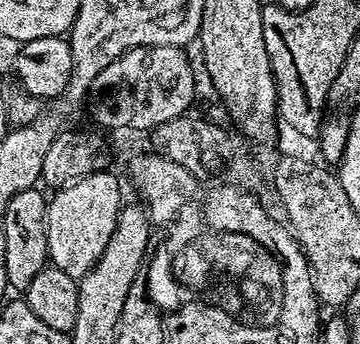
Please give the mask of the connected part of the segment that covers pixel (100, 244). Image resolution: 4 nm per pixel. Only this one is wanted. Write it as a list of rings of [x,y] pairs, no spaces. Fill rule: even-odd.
[[[113,172],[88,175],[76,183],[57,190],[46,207],[49,264],[64,275],[80,279],[104,255],[104,249],[116,231],[118,216],[124,208],[122,189]]]

